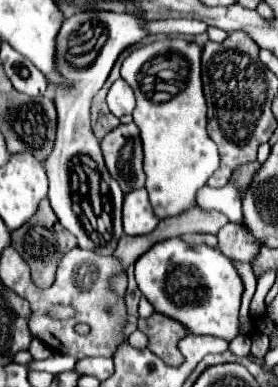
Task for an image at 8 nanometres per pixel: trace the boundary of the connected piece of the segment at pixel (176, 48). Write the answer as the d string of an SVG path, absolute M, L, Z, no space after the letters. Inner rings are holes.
M165 37L147 45L139 45L129 51L121 65L121 77L131 85L137 97L137 107L133 111L133 121L137 123L143 139L143 151L145 161L143 169L147 175L147 193L149 201L153 205L153 213L159 219L179 215L191 207L197 205L197 191L207 183L207 179L217 171L219 167L219 153L217 145L209 139L205 127L207 127L207 103L203 95L203 83L201 83L201 47L197 43L189 43L181 37ZM175 55L181 55L177 69L181 71L175 81L161 81L153 75L153 63L161 63L165 59L173 59Z

